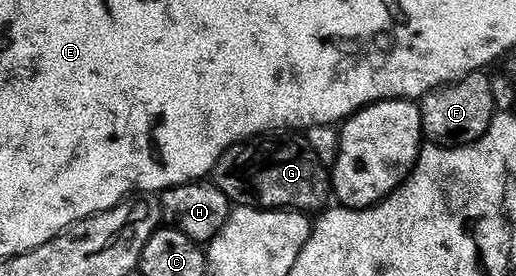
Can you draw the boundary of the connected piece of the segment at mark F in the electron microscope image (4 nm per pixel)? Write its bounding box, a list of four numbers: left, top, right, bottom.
[419,71,495,147]

